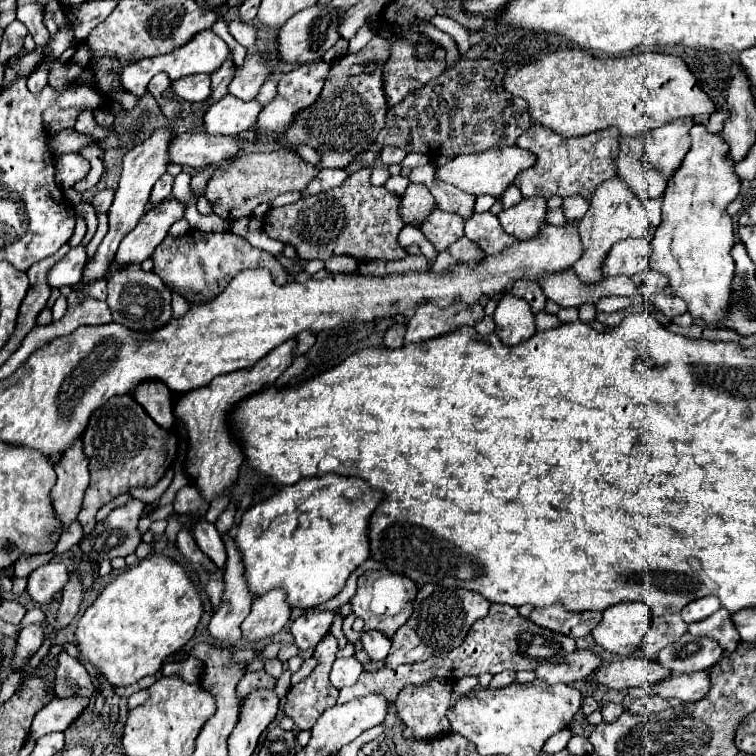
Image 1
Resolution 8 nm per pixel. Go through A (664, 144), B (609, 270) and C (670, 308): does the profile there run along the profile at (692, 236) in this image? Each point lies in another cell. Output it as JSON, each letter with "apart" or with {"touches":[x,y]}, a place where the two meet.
{"A":{"touches":[689,147]},"B":{"touches":[652,254]},"C":{"touches":[682,299]}}

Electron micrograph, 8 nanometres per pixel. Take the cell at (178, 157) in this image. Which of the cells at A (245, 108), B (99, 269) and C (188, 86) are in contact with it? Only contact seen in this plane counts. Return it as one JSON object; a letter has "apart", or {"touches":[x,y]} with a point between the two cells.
{"A":{"touches":[219,134]},"B":{"touches":[168,150]},"C":"apart"}

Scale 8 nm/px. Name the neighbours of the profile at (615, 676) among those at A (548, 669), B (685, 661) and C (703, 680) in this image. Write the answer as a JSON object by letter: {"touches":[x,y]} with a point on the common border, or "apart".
{"A":{"touches":[594,670]},"B":{"touches":[664,666]},"C":{"touches":[661,680]}}

